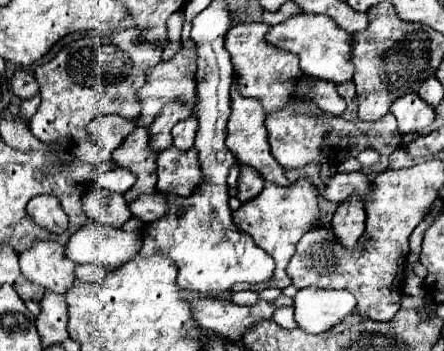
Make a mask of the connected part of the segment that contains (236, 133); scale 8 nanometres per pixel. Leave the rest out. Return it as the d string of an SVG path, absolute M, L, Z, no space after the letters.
M236 81L232 85L232 115L228 119L228 137L226 137L226 145L232 151L232 155L236 157L236 161L240 165L248 165L252 169L256 169L262 179L276 183L276 185L292 185L286 177L284 177L284 169L280 169L280 165L276 165L276 159L270 155L268 149L268 131L264 125L266 113L262 109L262 105L252 99L252 97L240 97L238 89L236 89Z

